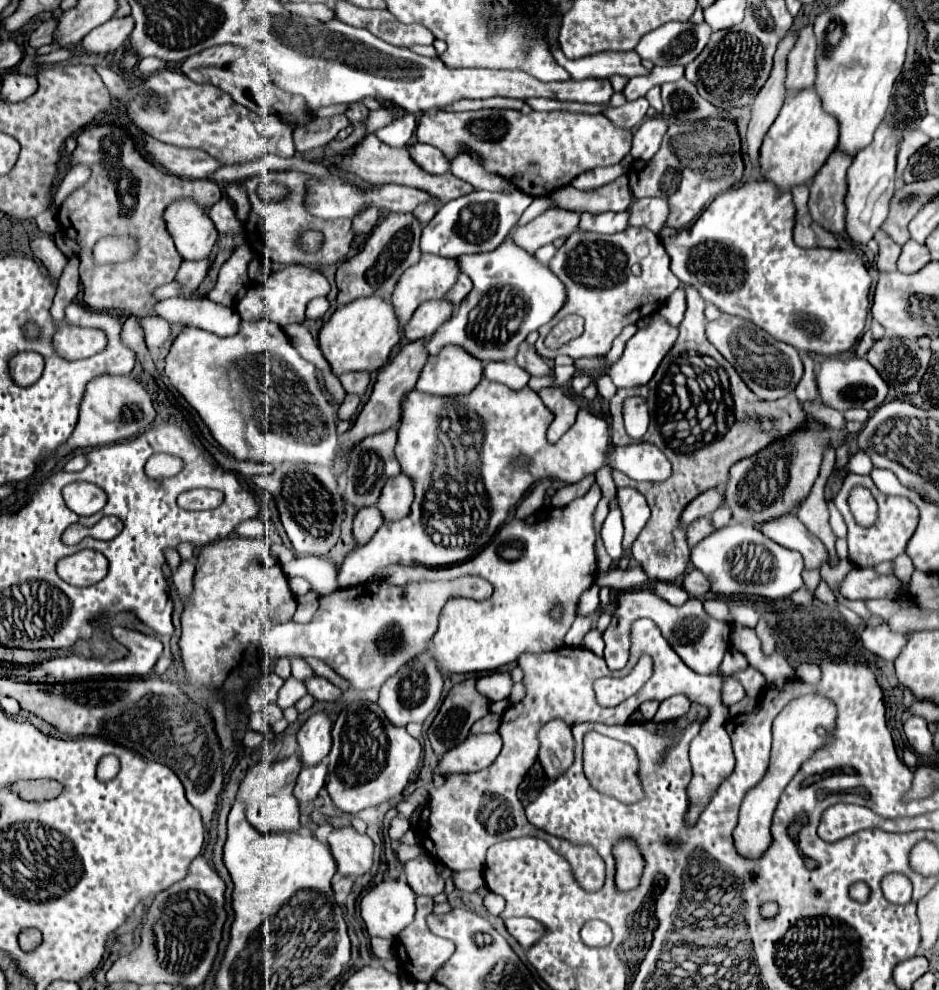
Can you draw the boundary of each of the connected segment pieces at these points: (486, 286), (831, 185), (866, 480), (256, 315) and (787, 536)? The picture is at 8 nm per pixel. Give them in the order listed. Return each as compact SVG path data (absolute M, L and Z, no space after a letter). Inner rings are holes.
M505 238L497 250L465 254L457 258L457 264L459 270L473 280L473 290L461 306L455 308L453 318L431 336L429 346L425 348L429 354L437 354L445 344L455 344L481 362L513 360L517 346L527 334L547 324L565 304L565 286L561 286L561 280L549 266L537 262L533 254L521 250L511 238Z
M833 152L825 166L817 172L809 184L809 214L813 222L823 226L827 232L841 234L845 230L845 174L851 166L851 158Z
M851 472L845 476L845 480L841 484L841 490L835 496L835 506L843 514L845 524L849 528L849 534L847 534L849 560L855 566L875 566L879 562L887 562L887 560L893 560L899 554L903 554L905 552L905 544L913 536L913 532L917 528L917 520L919 520L919 510L917 510L917 506L909 498L905 498L905 496L885 496L885 494L881 494L877 490L877 486L873 484L871 476L859 476L859 474L851 474ZM853 486L865 486L865 488L869 488L873 492L877 504L879 504L879 518L877 518L875 526L871 526L871 528L857 526L855 520L853 520L853 516L851 516L851 510L847 506L847 496L849 496L849 492L851 492Z
M295 264L283 270L275 270L265 284L259 284L259 282L251 284L245 298L237 302L237 312L243 320L269 318L279 326L287 326L293 322L303 322L307 302L317 296L327 296L327 294L329 294L329 282L319 270Z
M781 516L777 520L765 522L759 528L767 538L775 540L777 544L801 552L805 560L805 570L819 570L823 564L829 564L829 552L823 542L813 536L797 516Z

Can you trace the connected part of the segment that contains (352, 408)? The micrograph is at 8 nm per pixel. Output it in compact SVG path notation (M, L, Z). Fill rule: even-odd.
M346 395L342 405L338 410L338 420L350 420L360 403L360 397Z

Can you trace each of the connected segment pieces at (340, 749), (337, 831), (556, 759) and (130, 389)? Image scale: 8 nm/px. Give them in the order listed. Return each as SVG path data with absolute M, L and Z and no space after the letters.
M361 698L345 704L333 724L331 736L333 746L327 756L327 794L343 812L357 814L363 808L379 806L401 796L419 770L421 744L409 736L405 728L393 726L375 702Z
M353 826L333 828L329 834L329 850L339 874L361 876L373 864L373 840L359 834Z
M547 722L539 732L539 742L539 762L547 778L557 778L557 774L563 774L573 764L575 740L571 736L571 728L565 722Z
M101 376L95 378L85 392L79 412L79 424L69 438L67 446L59 452L59 456L67 456L75 448L95 448L113 442L121 442L133 438L147 430L147 426L155 420L155 410L151 396L145 388L131 376Z

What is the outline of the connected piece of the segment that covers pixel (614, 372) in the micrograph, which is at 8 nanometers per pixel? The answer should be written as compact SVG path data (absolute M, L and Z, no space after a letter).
M653 314L649 326L637 330L637 334L627 342L623 356L609 368L609 376L611 376L613 384L617 388L635 388L635 386L647 384L653 378L653 374L655 374L657 366L661 364L663 356L675 344L677 334L679 334L679 330L675 326L671 326L661 314Z

